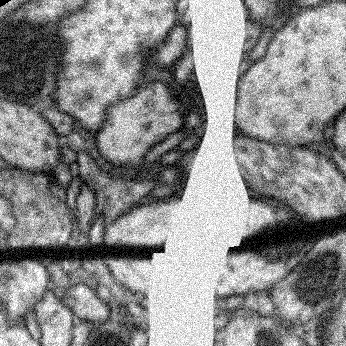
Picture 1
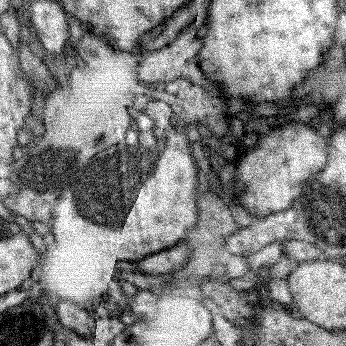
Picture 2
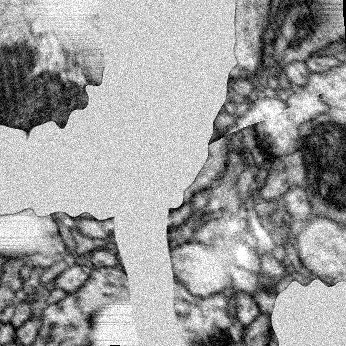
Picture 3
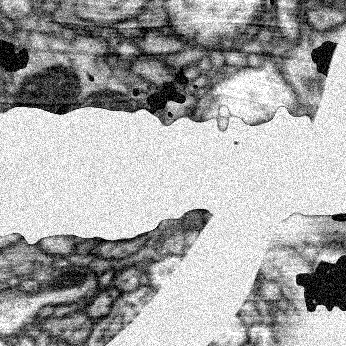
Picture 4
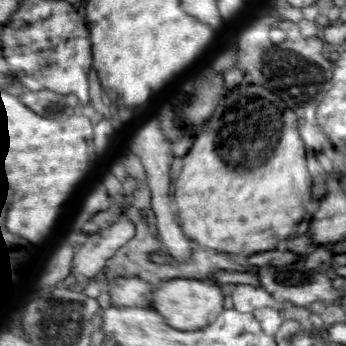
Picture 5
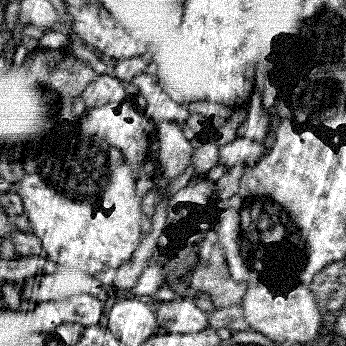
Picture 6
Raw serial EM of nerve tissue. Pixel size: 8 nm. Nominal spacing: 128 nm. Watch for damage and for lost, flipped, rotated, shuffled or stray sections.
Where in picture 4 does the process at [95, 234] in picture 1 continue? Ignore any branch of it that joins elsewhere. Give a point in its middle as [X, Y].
[109, 250]

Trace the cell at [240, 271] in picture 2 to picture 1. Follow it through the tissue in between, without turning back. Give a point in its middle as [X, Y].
[73, 190]

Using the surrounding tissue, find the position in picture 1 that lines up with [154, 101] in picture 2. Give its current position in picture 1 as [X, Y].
[337, 188]

